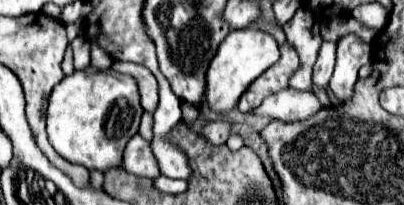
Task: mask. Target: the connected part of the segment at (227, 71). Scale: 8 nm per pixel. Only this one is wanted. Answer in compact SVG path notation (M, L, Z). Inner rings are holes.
M247 27L241 31L231 31L223 43L219 45L209 69L207 69L207 91L203 103L215 113L227 113L237 107L241 95L249 89L249 85L267 71L279 59L277 41L263 33L257 27Z

